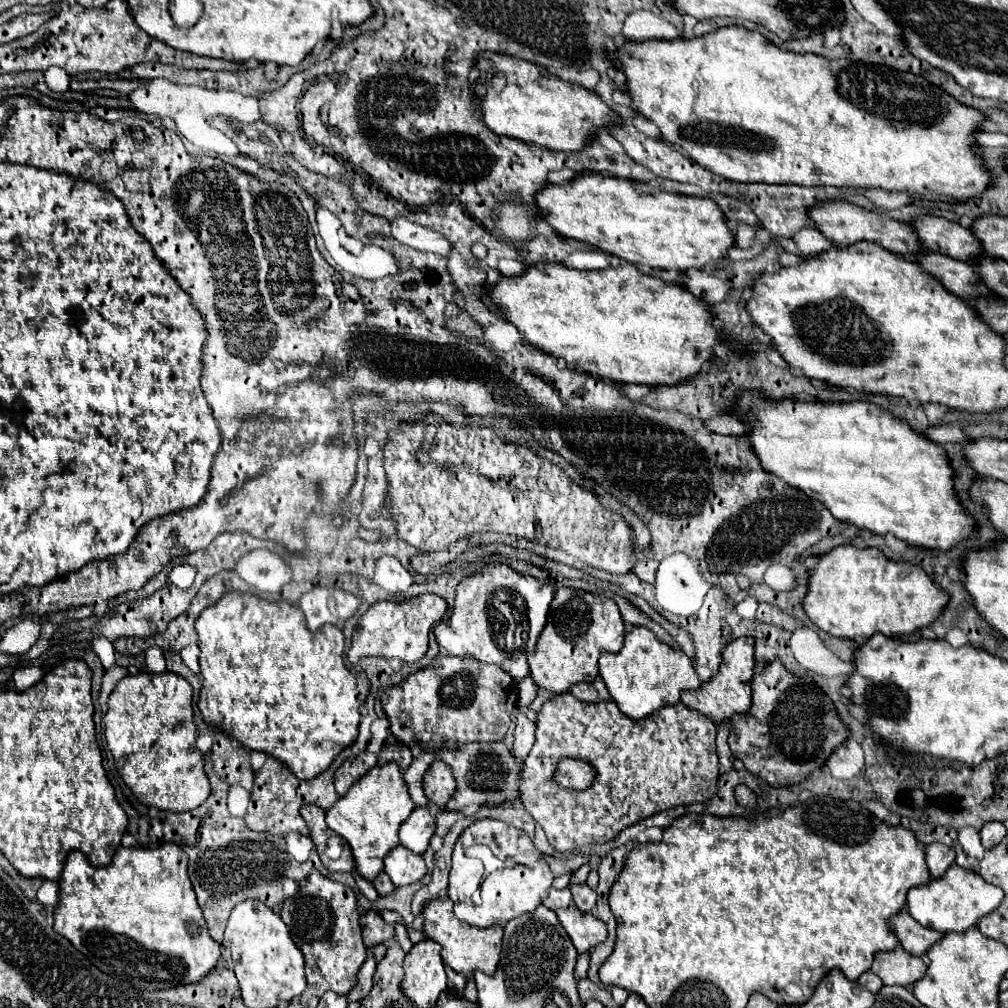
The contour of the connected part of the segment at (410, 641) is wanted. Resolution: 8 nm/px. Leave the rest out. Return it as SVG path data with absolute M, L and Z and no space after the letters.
M420 595L410 601L374 603L354 627L352 647L348 651L348 661L356 665L364 657L382 657L382 659L400 659L402 663L416 663L428 651L428 633L434 623L438 623L446 613L446 601L438 595Z

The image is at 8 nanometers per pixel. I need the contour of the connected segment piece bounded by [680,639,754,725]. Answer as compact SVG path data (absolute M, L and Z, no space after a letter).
M736 639L724 649L722 653L724 661L720 665L720 671L716 677L712 677L708 683L702 683L702 687L696 693L682 693L680 701L700 715L706 715L714 725L720 721L730 721L734 715L744 715L750 709L750 681L752 681L752 669L754 669L754 645L752 639Z

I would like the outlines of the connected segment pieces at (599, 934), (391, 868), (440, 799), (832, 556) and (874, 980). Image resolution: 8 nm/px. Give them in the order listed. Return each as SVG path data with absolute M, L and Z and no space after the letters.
M574 905L558 909L556 915L578 953L588 953L592 947L604 943L608 937L606 925L600 919L596 919L592 913L580 913Z
M398 845L384 859L384 871L388 873L388 877L396 887L406 887L416 881L422 881L428 869L422 855L412 853L410 849L404 849L402 845Z
M434 761L428 771L424 773L424 793L432 803L438 803L440 807L446 805L446 801L454 795L456 781L452 775L450 765L444 761Z
M840 545L820 555L820 563L810 569L802 609L818 629L862 643L874 633L904 639L928 627L942 613L946 603L948 595L930 581L924 569L890 561L880 549Z
M866 971L864 975L860 975L858 983L864 985L864 989L868 989L870 993L878 993L878 991L882 989L882 985L884 985L884 983L880 981L880 977L878 977L876 973L872 973L872 971Z

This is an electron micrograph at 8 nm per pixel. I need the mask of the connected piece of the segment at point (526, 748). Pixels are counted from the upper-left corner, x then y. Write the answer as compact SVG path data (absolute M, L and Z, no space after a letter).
M520 711L518 713L518 723L516 723L516 731L514 731L514 747L512 747L512 755L518 761L524 761L524 757L530 753L532 749L532 741L534 741L534 723L528 721L528 717Z

